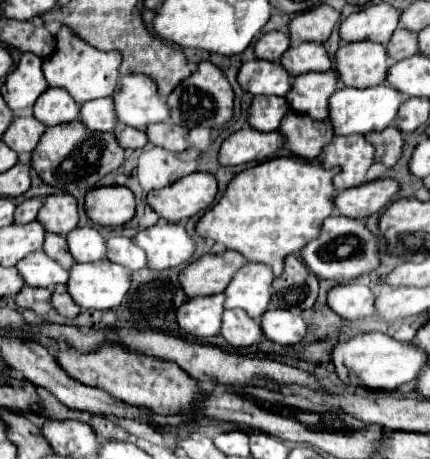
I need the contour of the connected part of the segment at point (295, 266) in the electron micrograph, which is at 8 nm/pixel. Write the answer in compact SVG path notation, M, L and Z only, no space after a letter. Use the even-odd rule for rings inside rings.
M291 253L285 259L285 269L281 277L275 277L275 285L271 287L273 293L269 309L287 309L293 313L301 313L313 307L319 291L319 281L305 267L305 263Z

